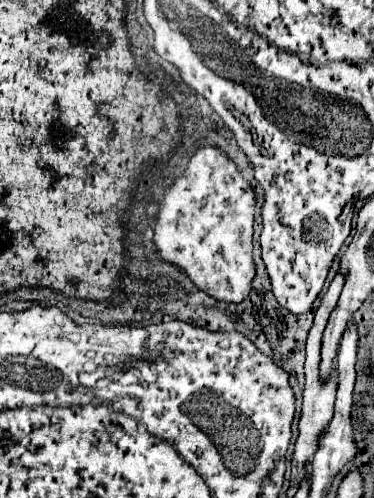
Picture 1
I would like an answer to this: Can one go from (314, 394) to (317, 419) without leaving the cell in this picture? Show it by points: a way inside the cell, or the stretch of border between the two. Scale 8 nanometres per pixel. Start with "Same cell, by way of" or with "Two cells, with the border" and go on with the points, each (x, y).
Same cell, by way of (324, 407)

